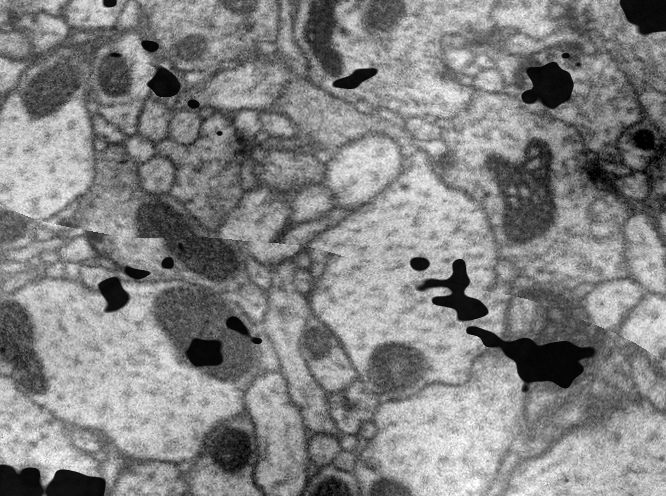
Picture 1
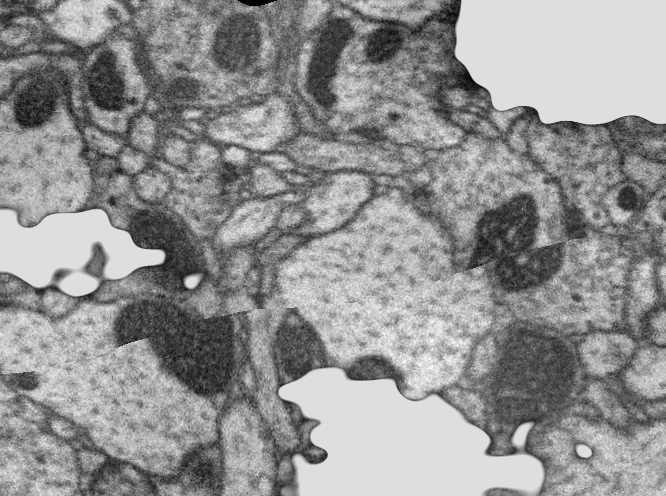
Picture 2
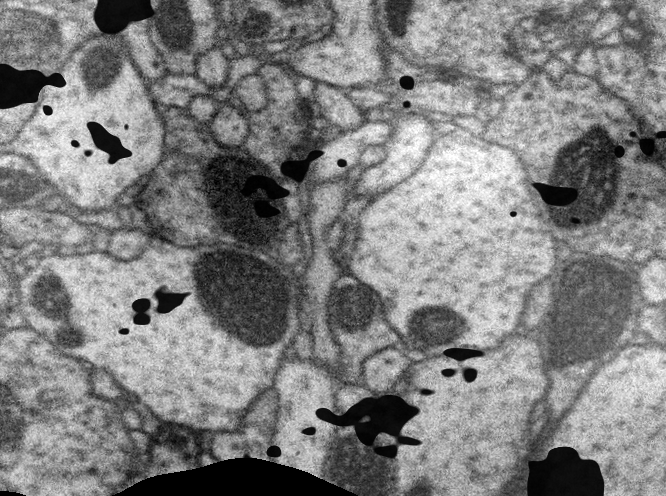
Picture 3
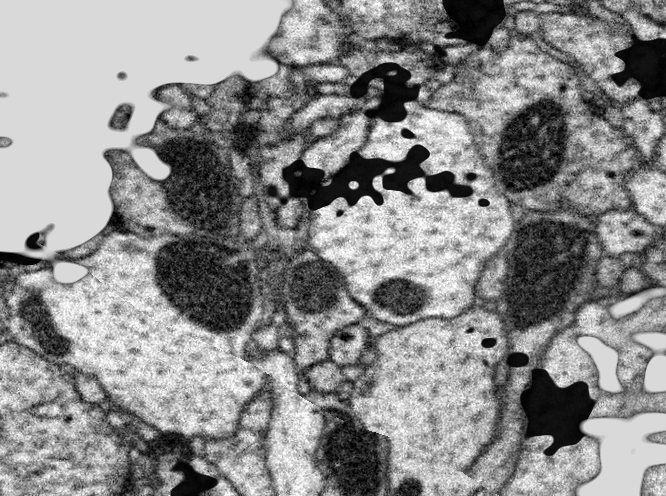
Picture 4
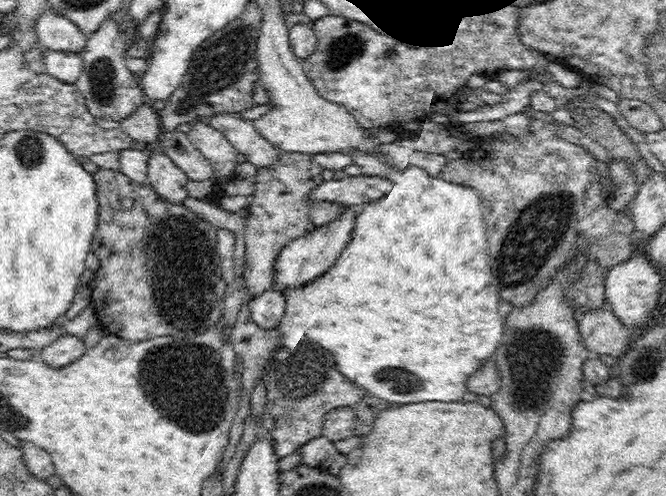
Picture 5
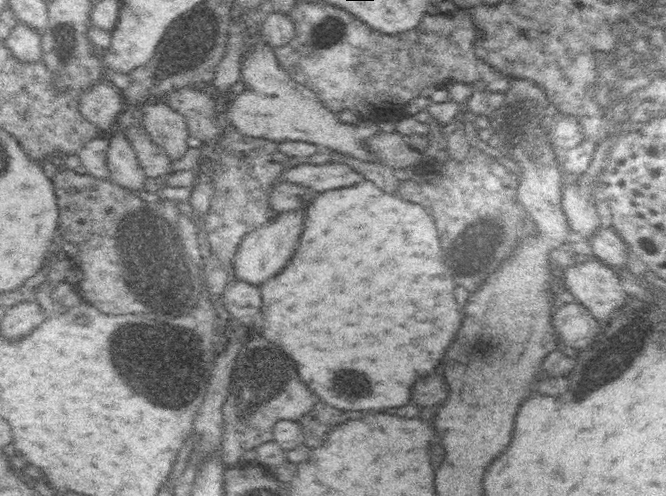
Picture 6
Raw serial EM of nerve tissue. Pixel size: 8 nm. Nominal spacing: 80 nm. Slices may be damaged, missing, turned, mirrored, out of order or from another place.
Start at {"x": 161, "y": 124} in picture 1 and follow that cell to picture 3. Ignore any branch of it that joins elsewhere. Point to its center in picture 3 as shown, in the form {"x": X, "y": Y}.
{"x": 212, "y": 67}

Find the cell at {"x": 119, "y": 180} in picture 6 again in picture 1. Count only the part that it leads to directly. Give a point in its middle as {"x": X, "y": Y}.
{"x": 156, "y": 177}

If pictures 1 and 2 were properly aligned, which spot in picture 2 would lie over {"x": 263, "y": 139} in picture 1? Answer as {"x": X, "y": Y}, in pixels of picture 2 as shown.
{"x": 254, "y": 171}

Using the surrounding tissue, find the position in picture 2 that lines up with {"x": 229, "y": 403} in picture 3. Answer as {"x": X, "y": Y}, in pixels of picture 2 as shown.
{"x": 174, "y": 458}

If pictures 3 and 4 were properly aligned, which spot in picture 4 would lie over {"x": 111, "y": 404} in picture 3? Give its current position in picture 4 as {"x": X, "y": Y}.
{"x": 102, "y": 411}

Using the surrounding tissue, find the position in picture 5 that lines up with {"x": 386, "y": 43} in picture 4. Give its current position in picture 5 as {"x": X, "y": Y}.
{"x": 382, "y": 134}

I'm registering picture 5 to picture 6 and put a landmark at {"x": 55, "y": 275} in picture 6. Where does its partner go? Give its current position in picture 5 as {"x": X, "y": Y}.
{"x": 90, "y": 309}

